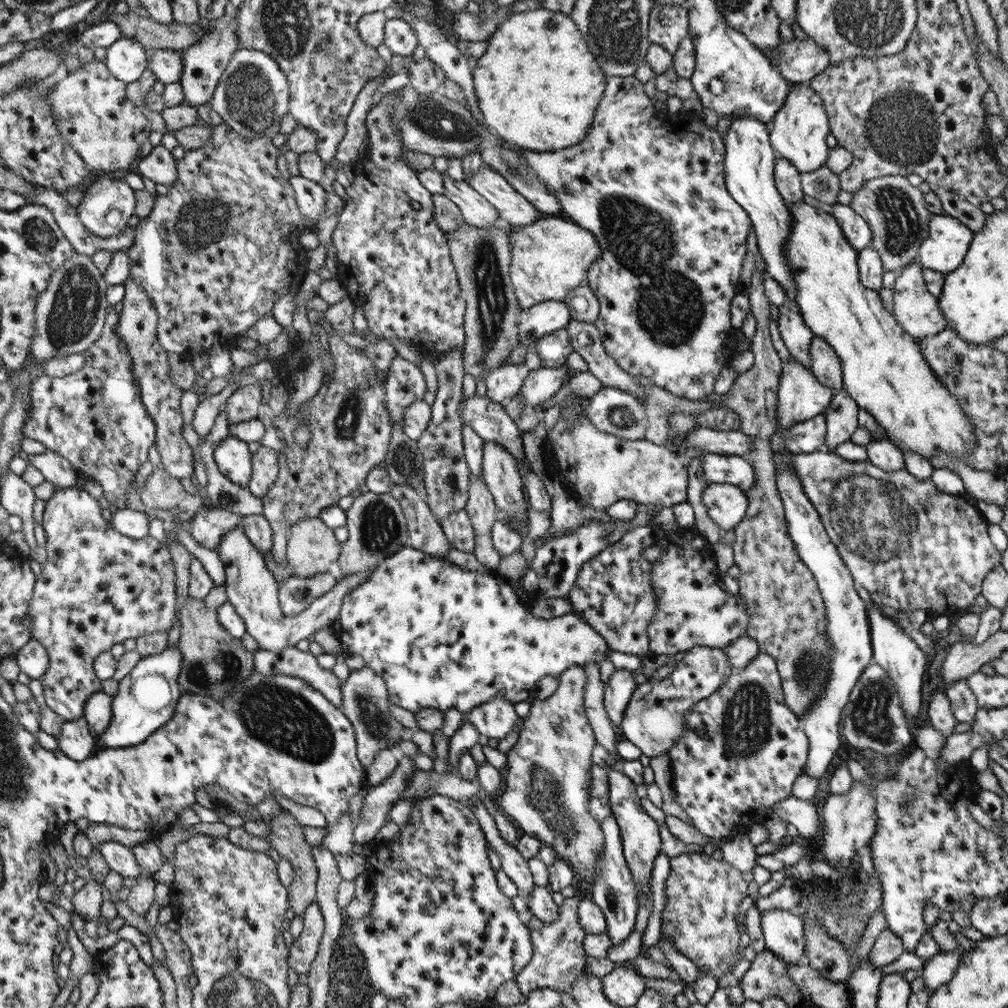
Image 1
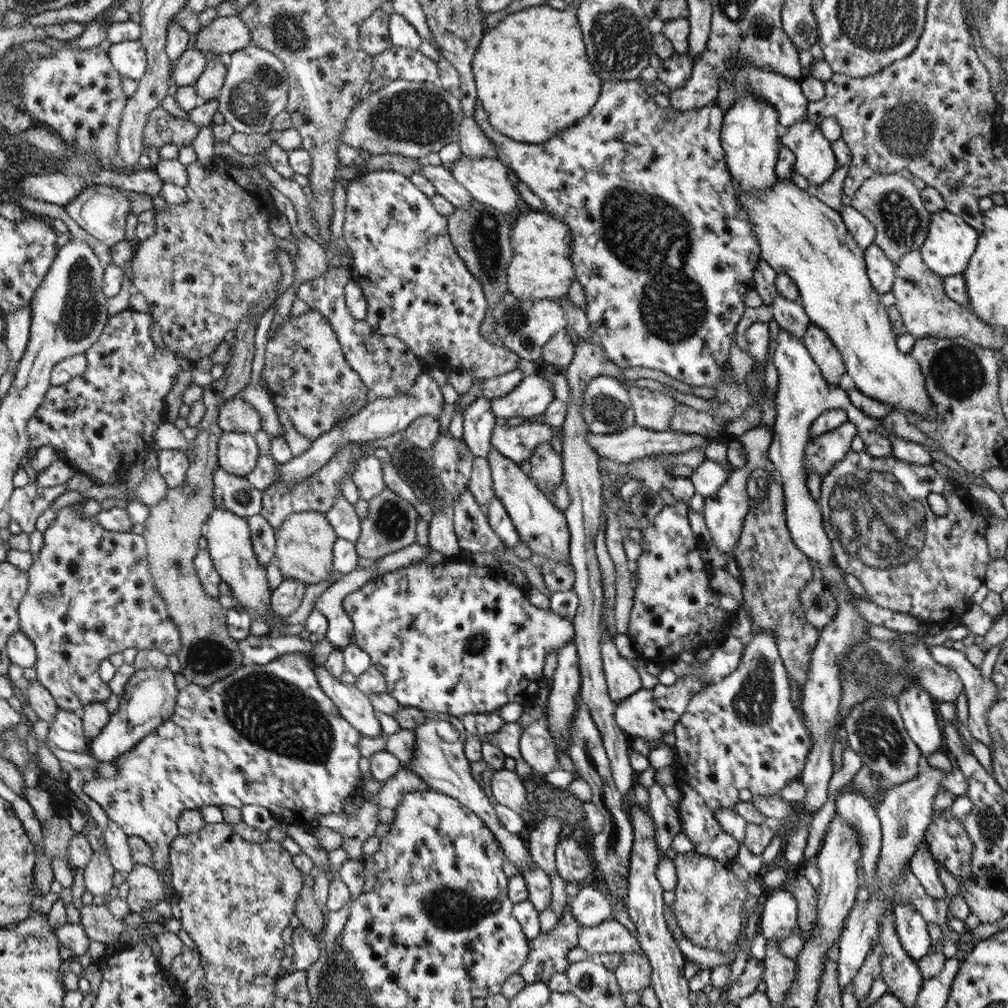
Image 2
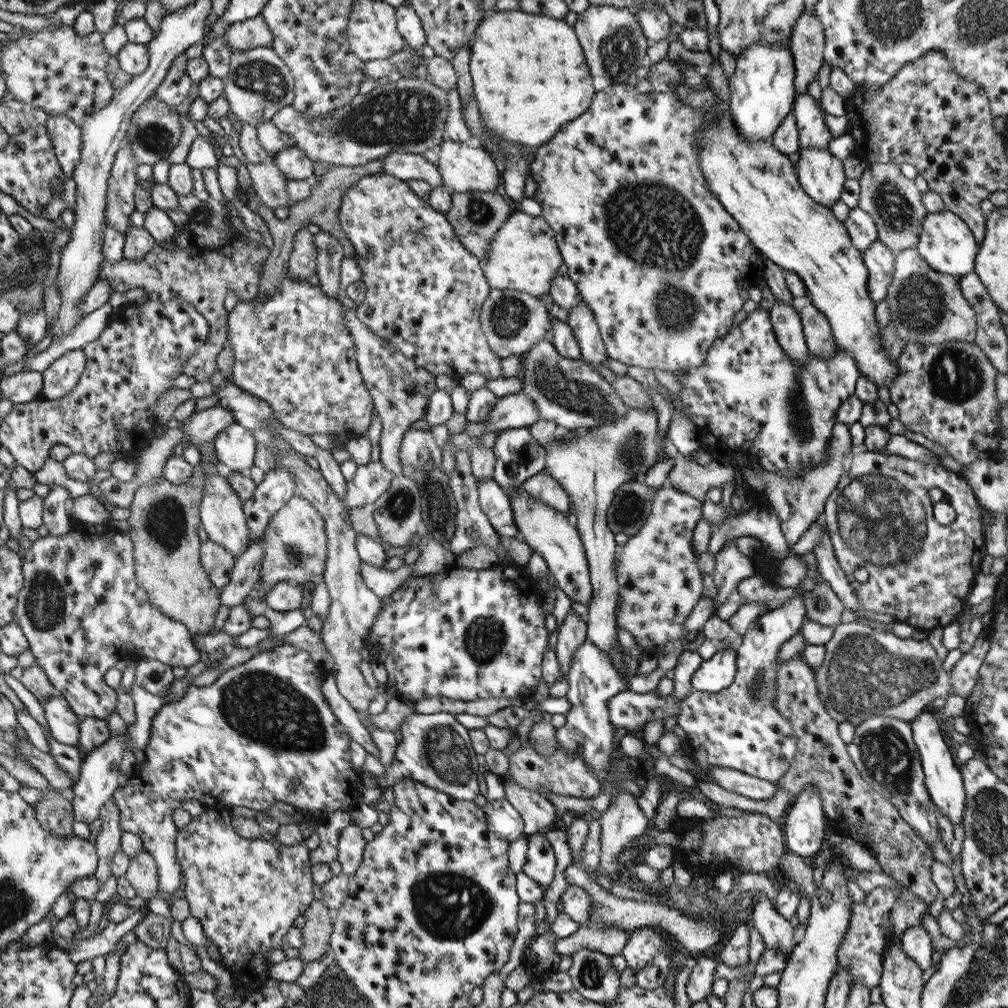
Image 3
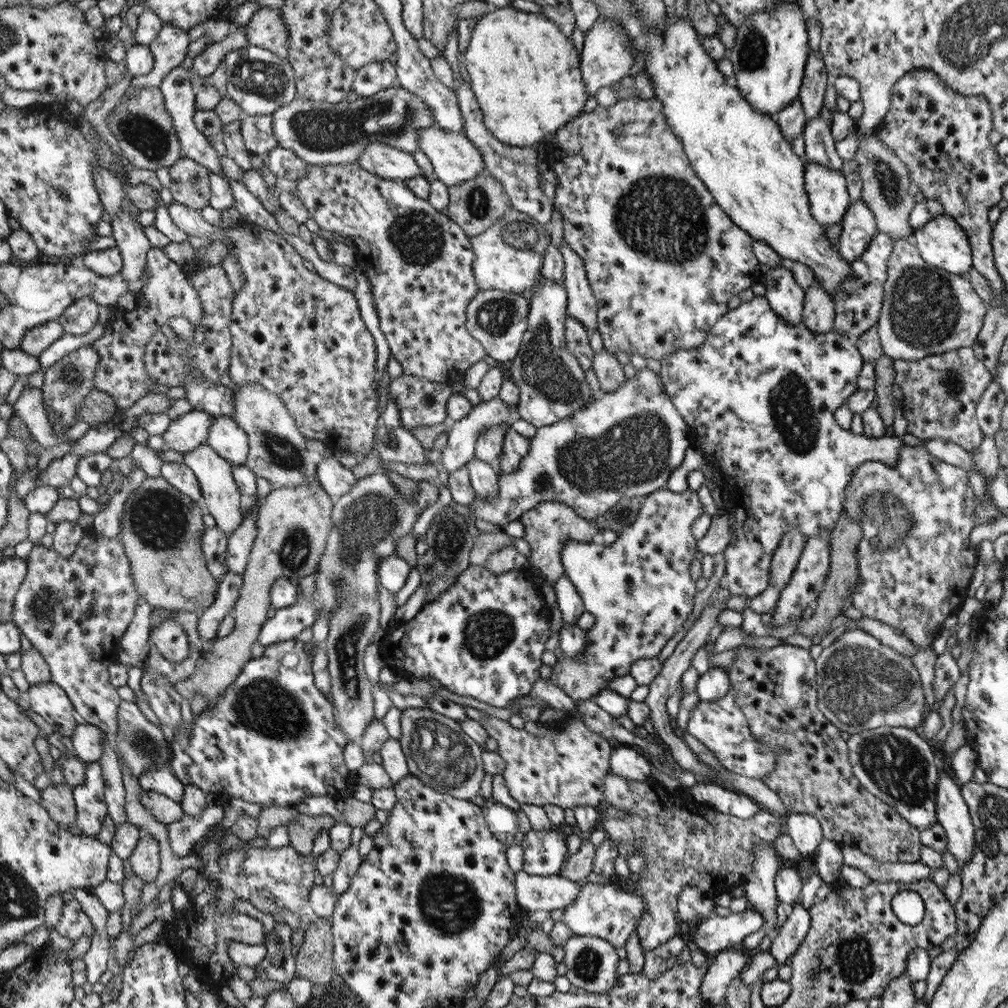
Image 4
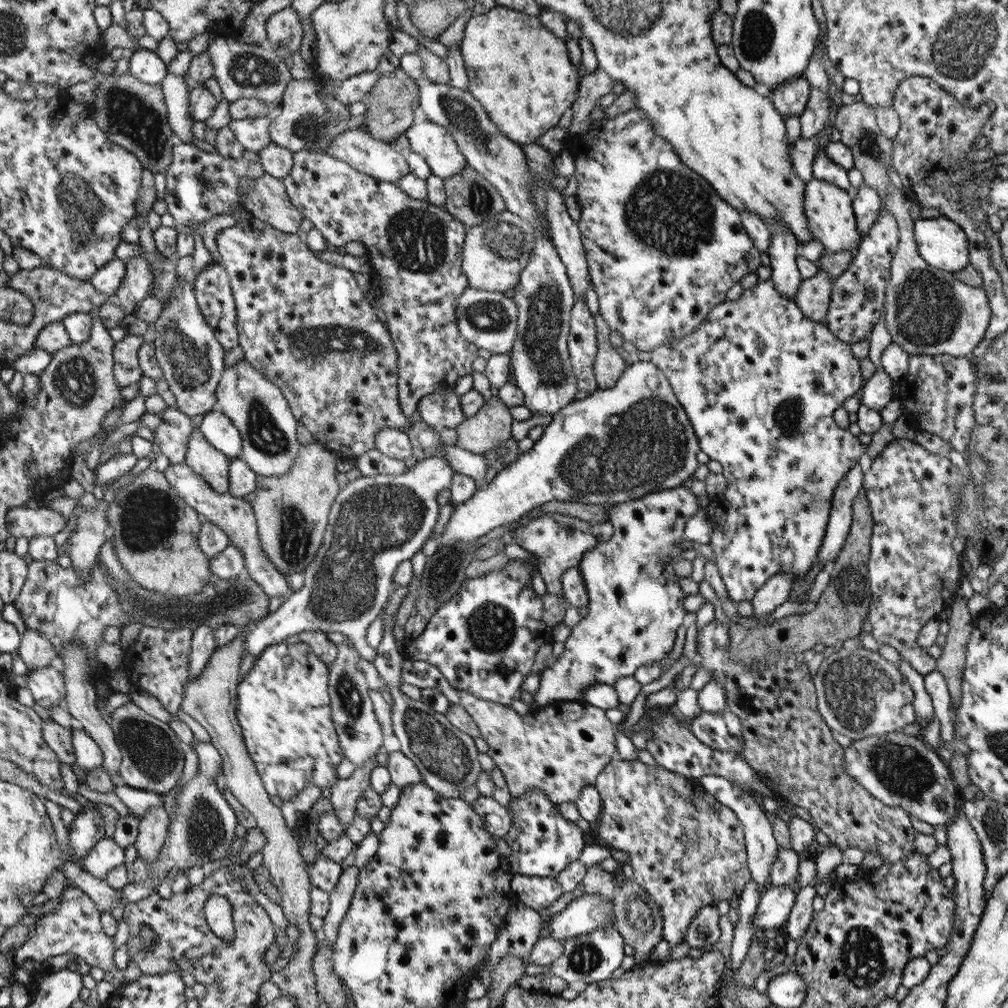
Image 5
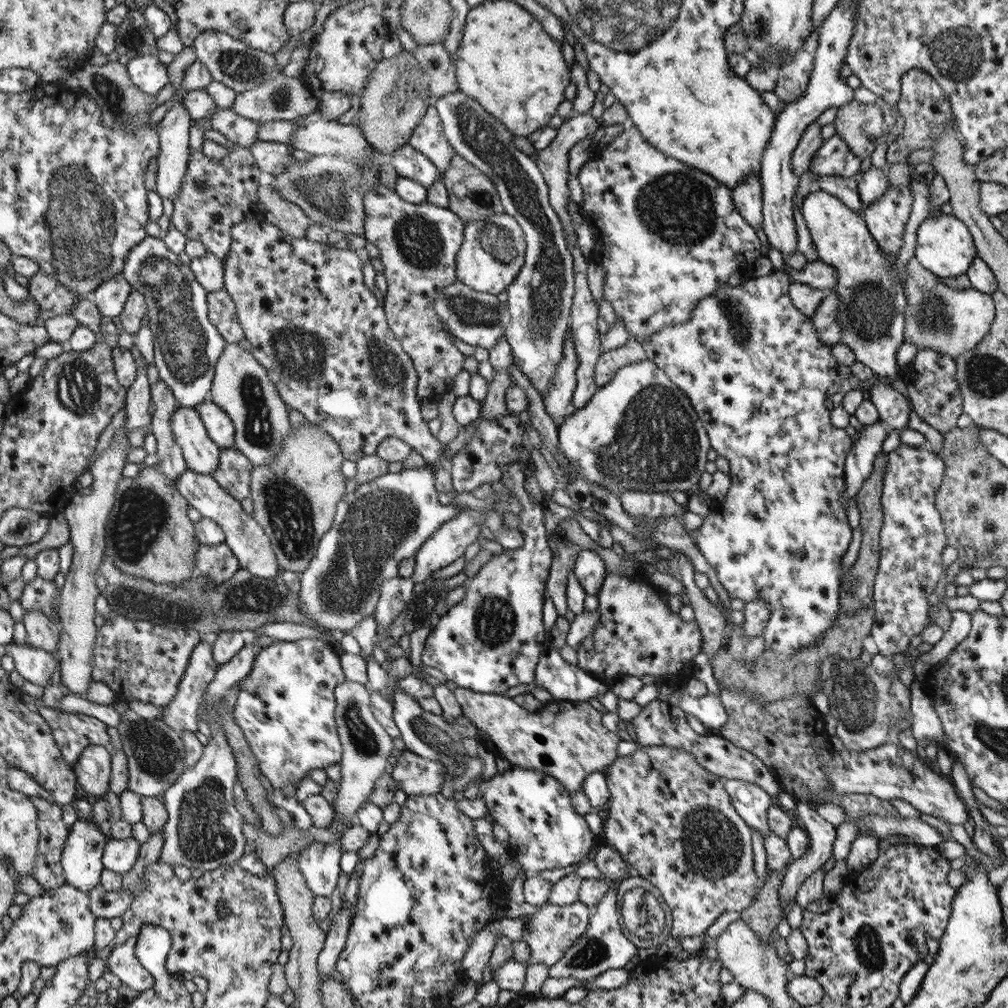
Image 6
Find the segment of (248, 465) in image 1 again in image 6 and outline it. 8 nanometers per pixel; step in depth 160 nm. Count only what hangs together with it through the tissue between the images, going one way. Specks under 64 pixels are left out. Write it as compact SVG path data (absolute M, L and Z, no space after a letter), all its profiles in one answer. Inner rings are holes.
M210 400L195 407L211 439L221 450L235 447L235 425L226 410Z

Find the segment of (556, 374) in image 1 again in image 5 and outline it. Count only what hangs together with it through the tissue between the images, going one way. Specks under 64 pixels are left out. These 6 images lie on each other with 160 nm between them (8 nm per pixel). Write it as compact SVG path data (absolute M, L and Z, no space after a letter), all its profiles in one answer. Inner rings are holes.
M437 455L420 460L404 474L380 474L348 481L331 508L323 544L315 555L314 562L304 571L304 585L299 590L290 592L284 604L275 612L268 613L253 625L245 644L247 654L260 656L268 647L284 643L288 636L299 635L301 632L338 631L352 640L360 657L373 662L377 649L367 643L367 628L390 600L399 564L411 559L429 539L438 518L436 495L443 488L451 486L454 474L455 470L446 458Z

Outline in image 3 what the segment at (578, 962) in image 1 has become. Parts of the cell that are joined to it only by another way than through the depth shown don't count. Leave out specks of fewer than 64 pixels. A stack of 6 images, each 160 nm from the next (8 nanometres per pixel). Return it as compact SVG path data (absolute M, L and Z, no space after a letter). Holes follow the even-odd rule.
M552 925L545 934L539 935L532 941L528 950L521 958L524 970L535 980L543 981L551 973L559 970L561 956L554 950L554 944L558 942L556 935L552 932Z

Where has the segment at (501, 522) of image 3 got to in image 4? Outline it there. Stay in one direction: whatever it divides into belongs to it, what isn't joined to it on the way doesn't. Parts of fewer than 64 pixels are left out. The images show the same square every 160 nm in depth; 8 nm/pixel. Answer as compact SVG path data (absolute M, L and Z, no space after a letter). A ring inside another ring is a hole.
M476 458L466 464L470 484L477 498L481 500L493 500L499 495L499 473L493 464L484 463Z

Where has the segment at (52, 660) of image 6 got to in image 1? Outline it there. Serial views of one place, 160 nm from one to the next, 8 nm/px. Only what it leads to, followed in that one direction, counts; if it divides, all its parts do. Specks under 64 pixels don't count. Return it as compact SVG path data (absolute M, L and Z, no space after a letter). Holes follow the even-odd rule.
M86 718L68 720L61 726L58 748L72 760L83 761L94 755L97 737L92 734Z

